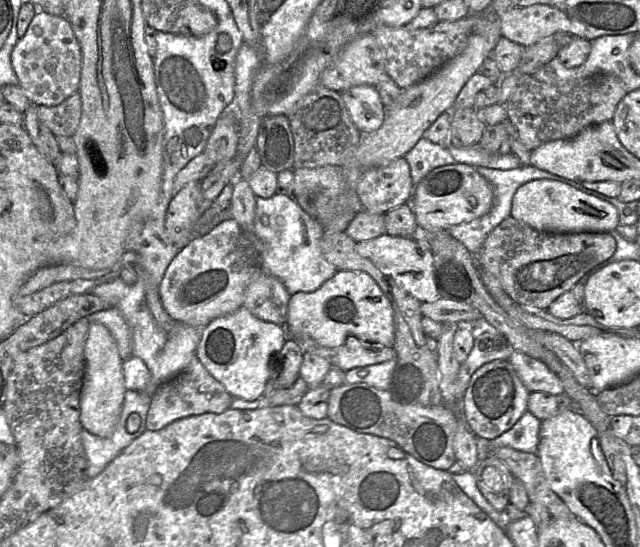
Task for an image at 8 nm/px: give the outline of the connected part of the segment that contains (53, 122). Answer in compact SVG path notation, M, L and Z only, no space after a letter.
M79 90L56 106L37 106L40 122L56 137L73 137L82 115L82 99Z

